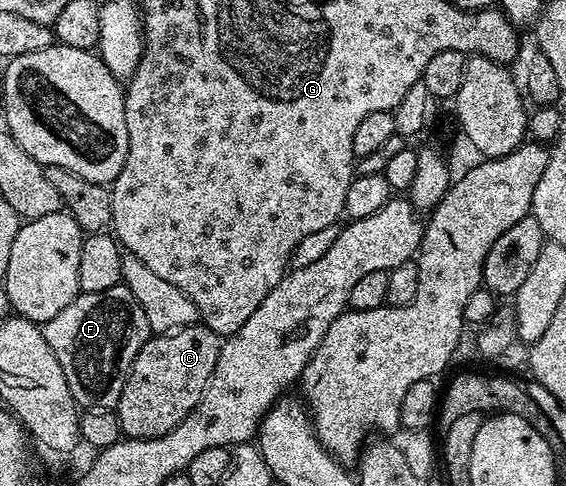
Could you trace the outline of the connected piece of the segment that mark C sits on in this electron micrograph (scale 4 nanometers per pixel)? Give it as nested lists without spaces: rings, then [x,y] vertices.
[[[202,322],[179,328],[176,332],[152,335],[141,346],[125,378],[117,405],[124,437],[148,440],[169,434],[201,402],[205,386],[217,366],[221,337]]]

